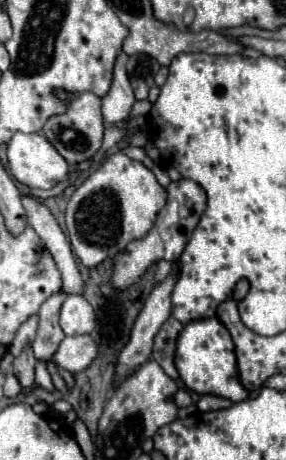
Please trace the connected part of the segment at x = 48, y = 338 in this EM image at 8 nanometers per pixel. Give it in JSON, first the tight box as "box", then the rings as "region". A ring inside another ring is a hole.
{"box":[33,292,65,360],"region":[[[55,292],[51,298],[47,298],[47,302],[43,302],[39,310],[39,330],[33,342],[33,352],[37,360],[49,360],[65,338],[59,326],[59,308],[65,296],[65,292]]]}

